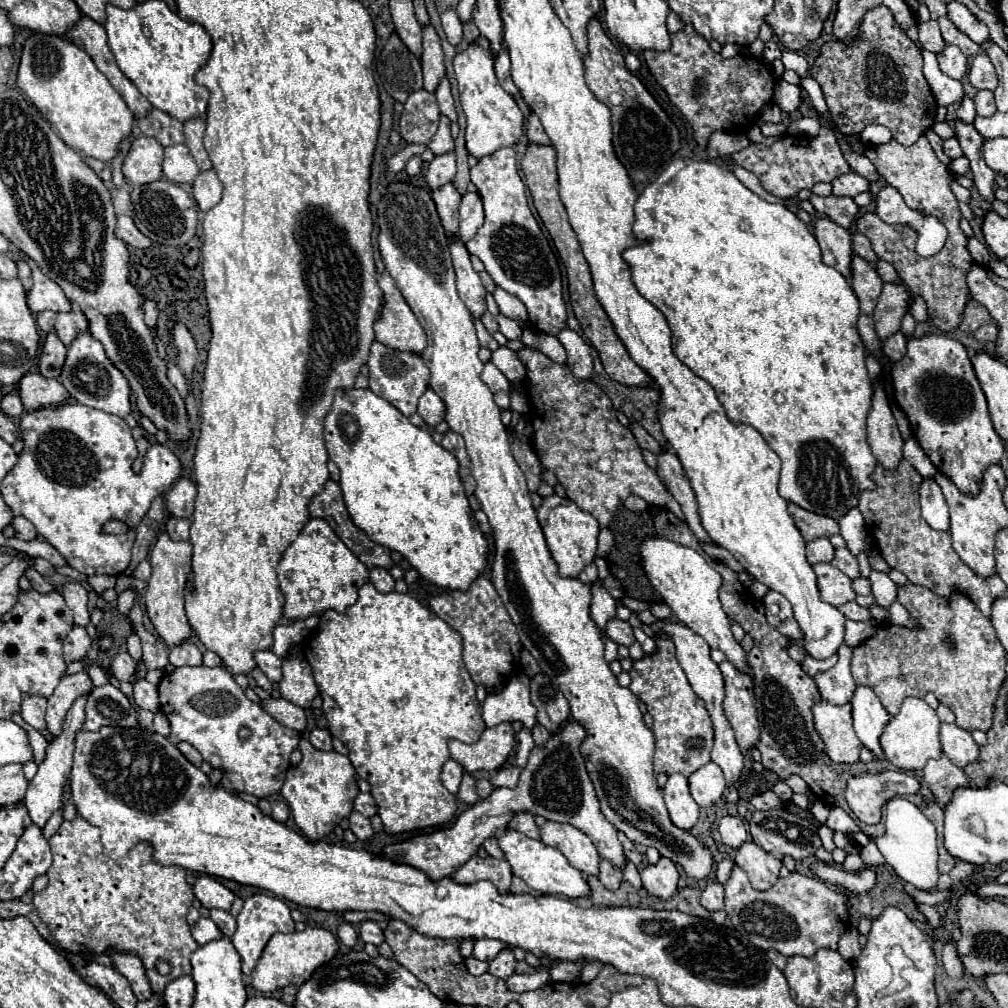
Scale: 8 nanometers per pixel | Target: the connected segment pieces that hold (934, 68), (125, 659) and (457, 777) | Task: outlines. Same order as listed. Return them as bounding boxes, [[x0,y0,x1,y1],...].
[[921,50,963,106],[111,652,137,682],[441,758,463,794]]

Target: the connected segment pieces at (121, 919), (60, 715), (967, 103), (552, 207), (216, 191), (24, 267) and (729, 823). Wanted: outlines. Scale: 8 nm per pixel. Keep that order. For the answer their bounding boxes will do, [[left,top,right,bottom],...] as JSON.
[[33,816,197,992],[47,670,93,736],[957,96,975,124],[521,144,651,388],[193,168,223,212],[17,260,33,292],[719,816,747,848]]

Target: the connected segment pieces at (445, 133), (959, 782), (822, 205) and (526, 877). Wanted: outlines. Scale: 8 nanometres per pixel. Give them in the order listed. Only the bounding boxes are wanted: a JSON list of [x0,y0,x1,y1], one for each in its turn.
[[429,116,453,156],[921,754,969,808],[809,194,859,228],[497,828,589,898]]

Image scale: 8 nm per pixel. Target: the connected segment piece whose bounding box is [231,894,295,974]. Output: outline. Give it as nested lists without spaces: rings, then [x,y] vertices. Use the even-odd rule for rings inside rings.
[[[253,894],[245,900],[243,910],[237,916],[237,930],[231,938],[231,944],[235,946],[235,950],[241,956],[241,964],[243,964],[243,974],[251,974],[251,970],[255,968],[257,960],[261,958],[261,952],[267,944],[267,940],[277,934],[277,932],[293,932],[295,930],[295,922],[291,918],[291,910],[289,906],[279,900],[277,896],[269,896],[269,894]]]

